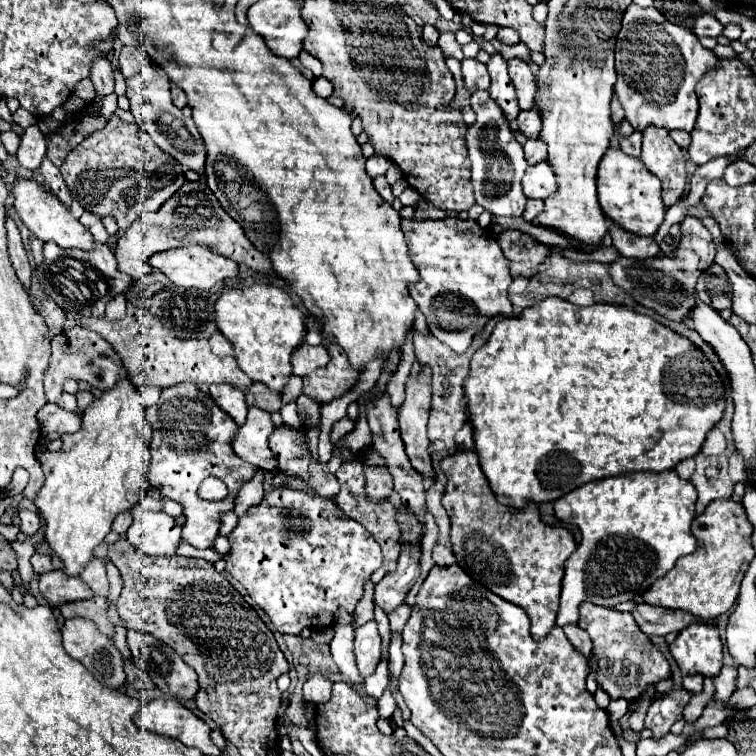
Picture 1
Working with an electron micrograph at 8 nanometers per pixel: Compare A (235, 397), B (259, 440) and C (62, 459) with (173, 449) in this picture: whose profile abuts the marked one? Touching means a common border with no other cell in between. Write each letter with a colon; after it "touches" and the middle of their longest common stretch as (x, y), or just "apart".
A: touches (222, 409)
B: touches (236, 454)
C: touches (149, 446)

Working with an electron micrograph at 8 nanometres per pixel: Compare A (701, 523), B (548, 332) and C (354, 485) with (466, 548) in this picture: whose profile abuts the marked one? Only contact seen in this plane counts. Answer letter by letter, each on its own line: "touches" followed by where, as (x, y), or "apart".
A: apart
B: touches (494, 493)
C: apart

